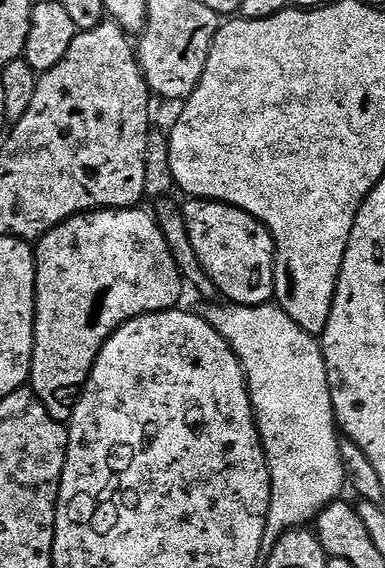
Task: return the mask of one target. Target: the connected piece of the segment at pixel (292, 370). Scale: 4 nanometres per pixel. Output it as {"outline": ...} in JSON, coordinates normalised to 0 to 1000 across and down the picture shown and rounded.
{"outline":[[[548,532],[535,540],[522,549],[527,562],[574,588],[584,602],[595,602],[642,662],[642,685],[662,718],[662,745],[673,748],[673,769],[694,801],[704,836],[704,889],[694,907],[691,956],[712,961],[727,944],[805,924],[865,882],[894,871],[891,857],[899,861],[906,852],[896,820],[886,813],[886,762],[870,743],[839,616],[831,600],[782,581],[782,574],[771,574],[771,567],[761,567],[761,560],[751,560],[751,553],[740,553],[722,533],[647,539]]]}

